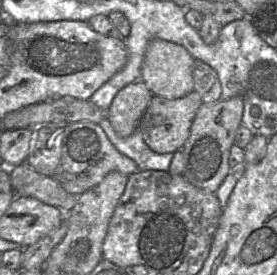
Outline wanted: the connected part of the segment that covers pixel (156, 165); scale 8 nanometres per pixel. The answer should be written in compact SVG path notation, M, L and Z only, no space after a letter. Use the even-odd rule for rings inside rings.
M103 118L99 126L112 145L136 163L138 171L168 171L173 153L159 154L152 151L137 130L128 137L120 137L107 118Z

